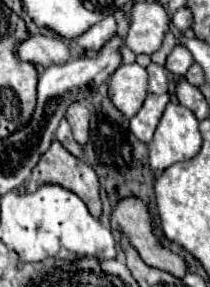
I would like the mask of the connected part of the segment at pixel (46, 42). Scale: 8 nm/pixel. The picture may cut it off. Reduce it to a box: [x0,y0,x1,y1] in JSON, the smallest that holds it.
[17,34,69,68]

